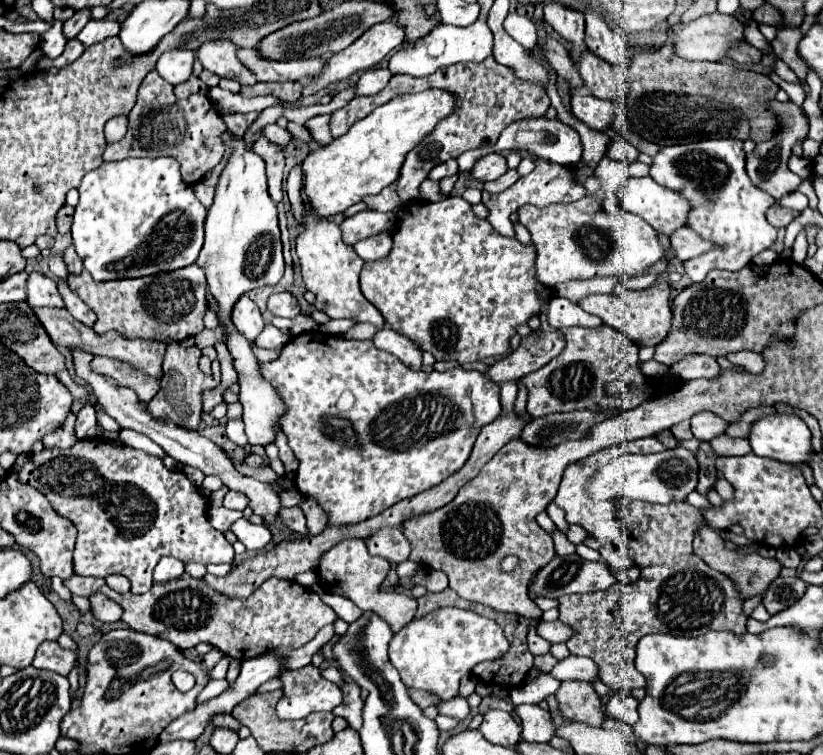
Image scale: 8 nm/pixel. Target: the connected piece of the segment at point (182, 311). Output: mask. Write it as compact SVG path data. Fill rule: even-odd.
M198 264L174 270L174 272L160 272L154 276L142 276L134 280L110 280L110 282L94 282L86 270L82 270L80 276L68 276L70 290L90 306L90 310L96 312L96 324L94 330L98 334L104 334L108 330L116 330L118 334L124 334L126 338L150 338L150 340L162 340L162 342L182 342L190 336L196 336L204 330L202 318L208 310L208 302L204 298L206 294L206 278Z

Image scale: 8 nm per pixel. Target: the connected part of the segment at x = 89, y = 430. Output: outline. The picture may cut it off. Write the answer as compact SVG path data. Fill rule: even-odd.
M84 404L84 408L76 416L76 436L80 440L88 440L96 436L96 412L92 404Z

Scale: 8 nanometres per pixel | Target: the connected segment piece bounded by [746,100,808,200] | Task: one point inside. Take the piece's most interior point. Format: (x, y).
(767, 166)

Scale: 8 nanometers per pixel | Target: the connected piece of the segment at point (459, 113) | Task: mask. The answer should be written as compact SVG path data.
M488 56L484 62L458 62L458 64L440 68L438 72L434 72L432 76L426 76L426 78L410 78L410 76L400 76L400 74L392 76L388 86L384 90L380 90L378 94L352 98L344 108L336 110L332 114L332 122L330 122L332 136L334 138L342 136L354 122L368 116L376 106L388 102L396 94L420 92L426 88L442 88L442 90L454 92L458 96L458 108L454 114L444 118L444 122L440 122L436 126L436 130L432 130L432 134L428 134L424 138L424 142L420 142L420 146L416 146L416 150L412 150L408 154L408 158L404 160L404 166L400 170L400 182L396 182L396 192L400 194L402 204L420 200L418 186L426 180L428 172L434 166L446 162L448 158L458 158L466 150L474 150L480 146L486 146L486 148L494 146L498 142L504 126L508 126L510 122L520 120L520 118L544 116L550 106L550 100L548 100L546 92L542 90L542 86L538 86L536 82L524 82L522 78L518 78L514 74L512 68L502 66L500 62L494 60L494 56Z

